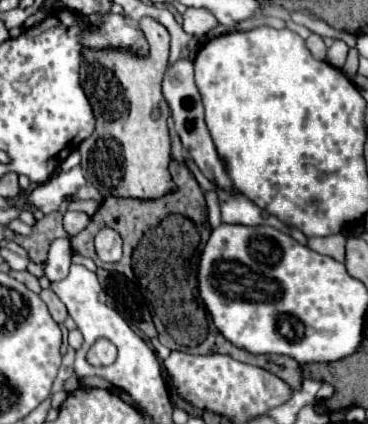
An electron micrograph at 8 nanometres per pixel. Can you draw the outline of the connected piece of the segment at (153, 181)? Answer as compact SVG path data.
M144 17L140 19L138 27L146 35L150 43L148 57L136 57L126 49L120 51L84 51L82 65L80 65L80 81L82 87L92 103L96 115L96 129L94 133L80 143L82 155L82 171L86 181L98 189L100 197L106 199L108 195L116 197L134 197L134 199L160 199L160 195L168 195L174 191L176 185L172 183L168 163L172 159L170 153L170 135L166 119L170 115L168 103L162 95L162 77L168 67L168 53L170 53L170 35L164 25L158 21Z

